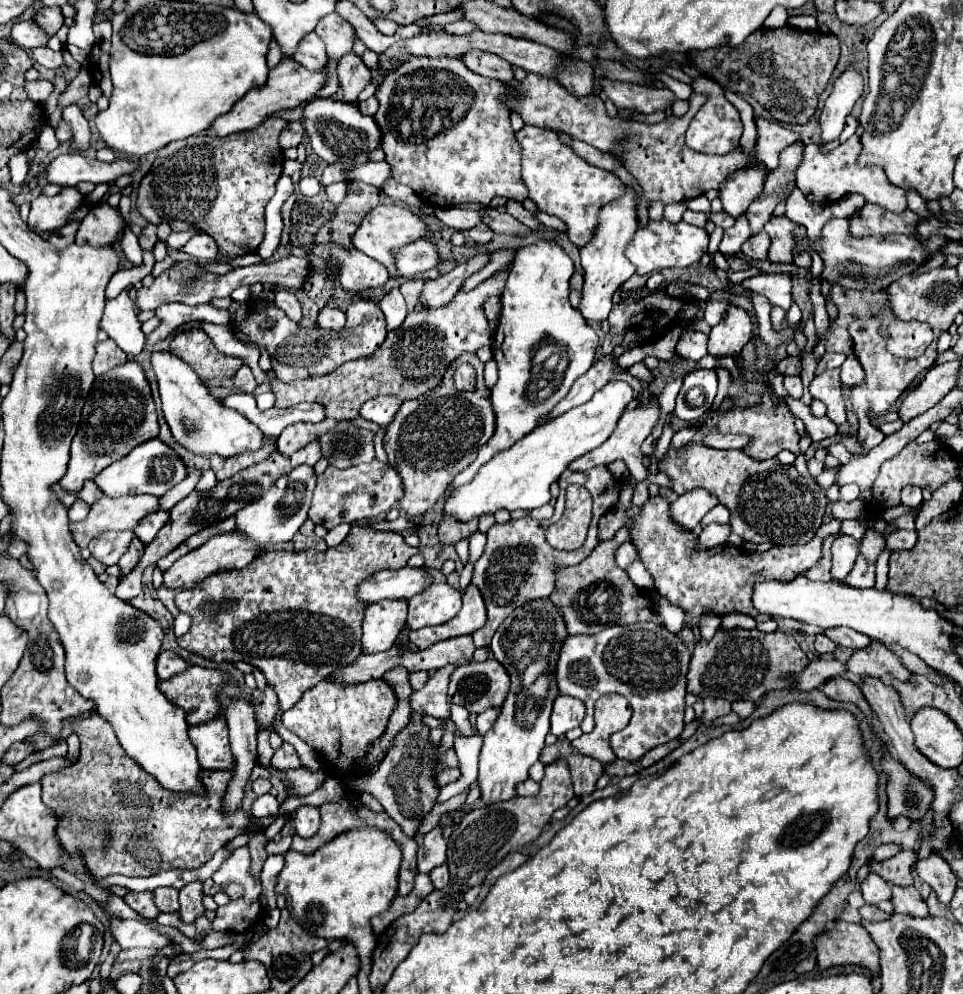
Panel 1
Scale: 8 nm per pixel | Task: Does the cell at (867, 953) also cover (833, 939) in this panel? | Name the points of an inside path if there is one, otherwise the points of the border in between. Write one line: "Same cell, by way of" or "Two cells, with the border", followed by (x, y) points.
Same cell, by way of (850, 943)

